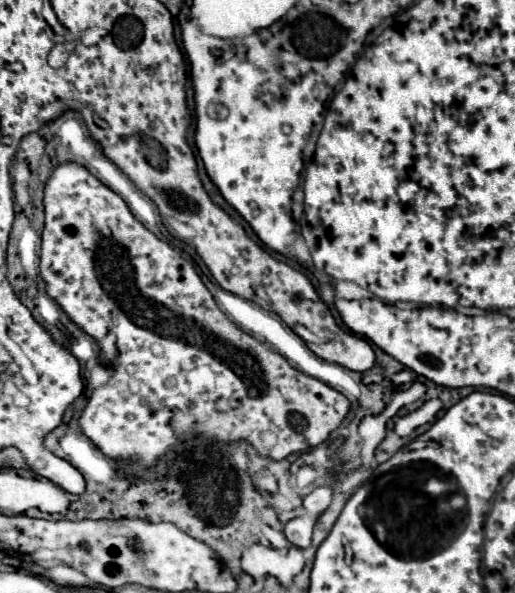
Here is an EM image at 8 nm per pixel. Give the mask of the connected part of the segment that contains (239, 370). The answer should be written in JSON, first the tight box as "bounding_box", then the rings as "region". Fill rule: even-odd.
{"bounding_box":[40,162,350,470],"region":[[[62,162],[52,170],[44,186],[44,214],[40,276],[46,282],[46,292],[94,340],[102,340],[108,330],[118,338],[114,374],[106,386],[92,392],[78,418],[84,436],[108,458],[132,460],[152,470],[160,456],[178,444],[172,418],[196,416],[196,434],[222,442],[244,440],[260,456],[282,460],[292,452],[304,452],[326,442],[330,432],[346,418],[350,400],[342,392],[298,372],[282,354],[266,350],[254,336],[228,320],[200,280],[194,264],[140,224],[126,202],[92,176],[88,168],[76,162]],[[264,430],[278,436],[274,448],[262,446],[260,434]]]}

